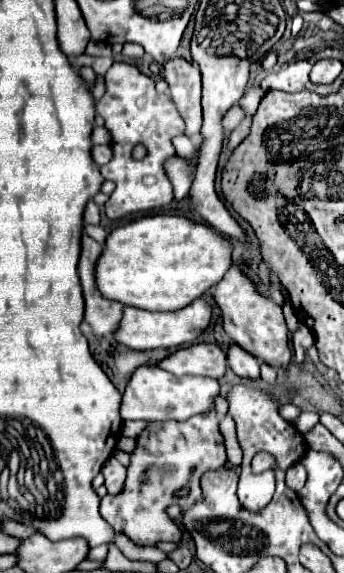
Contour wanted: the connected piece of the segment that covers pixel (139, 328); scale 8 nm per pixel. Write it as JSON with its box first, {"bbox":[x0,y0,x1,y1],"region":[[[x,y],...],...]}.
{"bbox":[113,299,211,351],"region":[[[195,299],[189,307],[183,307],[181,311],[175,313],[151,313],[137,307],[125,307],[125,313],[121,317],[121,323],[117,325],[117,331],[113,333],[113,339],[137,351],[181,347],[183,343],[193,343],[209,325],[209,319],[211,319],[211,307],[203,299]]]}

